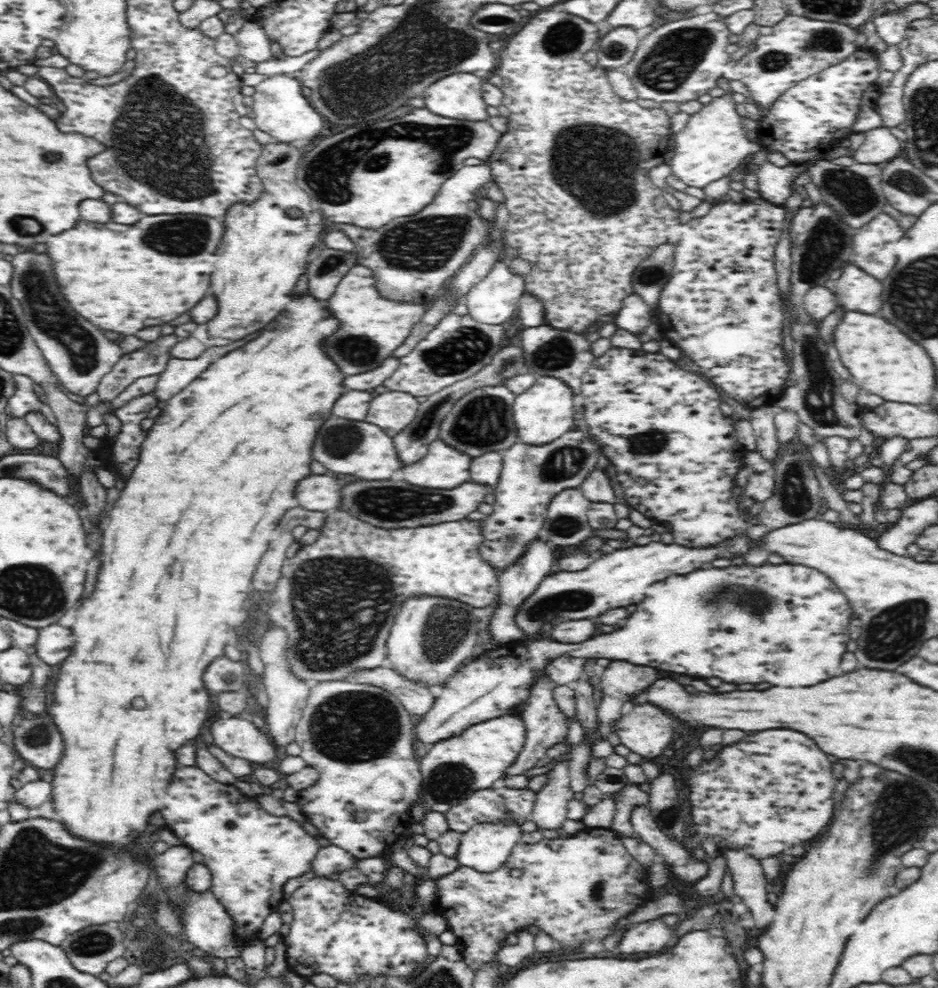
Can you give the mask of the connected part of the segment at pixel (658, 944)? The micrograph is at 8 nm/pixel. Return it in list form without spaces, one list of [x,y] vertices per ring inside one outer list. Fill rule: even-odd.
[[[662,920],[642,922],[630,926],[622,940],[618,950],[624,954],[644,954],[644,952],[658,952],[666,948],[672,940],[672,928],[662,924]]]

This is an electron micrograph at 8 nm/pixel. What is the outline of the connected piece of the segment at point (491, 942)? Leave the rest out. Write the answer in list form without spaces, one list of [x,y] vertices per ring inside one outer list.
[[[592,828],[578,832],[573,837],[558,838],[557,840],[548,840],[544,837],[538,844],[519,844],[512,850],[508,860],[506,860],[502,866],[498,866],[496,870],[492,871],[493,872],[490,873],[482,873],[478,870],[459,865],[451,874],[434,880],[437,882],[437,887],[439,888],[439,891],[435,894],[433,899],[435,909],[441,912],[447,920],[448,929],[457,936],[463,957],[462,959],[464,962],[468,963],[468,966],[470,966],[473,971],[478,970],[478,968],[482,966],[482,962],[490,962],[490,960],[497,961],[496,953],[501,947],[507,945],[504,936],[508,936],[508,932],[519,932],[520,930],[527,929],[529,925],[534,925],[537,928],[546,930],[548,935],[552,936],[552,938],[558,938],[558,940],[564,940],[564,942],[566,942],[566,940],[570,940],[568,928],[570,928],[570,926],[576,926],[576,944],[562,944],[562,946],[566,946],[566,948],[574,948],[574,946],[582,946],[582,944],[588,942],[588,940],[602,940],[604,936],[608,936],[608,934],[612,932],[612,930],[610,930],[612,924],[614,924],[618,918],[622,918],[622,914],[634,910],[632,906],[638,908],[638,906],[642,906],[642,904],[646,904],[646,902],[650,900],[650,896],[648,896],[648,880],[644,878],[642,866],[627,852],[621,842],[620,834],[612,829]]]

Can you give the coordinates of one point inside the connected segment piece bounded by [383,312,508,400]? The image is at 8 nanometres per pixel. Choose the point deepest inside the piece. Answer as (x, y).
(458, 347)

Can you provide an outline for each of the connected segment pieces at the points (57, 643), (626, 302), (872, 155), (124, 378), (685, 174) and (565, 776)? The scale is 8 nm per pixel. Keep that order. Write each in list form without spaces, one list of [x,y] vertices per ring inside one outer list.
[[[47,626],[37,629],[39,632],[35,650],[46,664],[59,665],[68,656],[68,646],[72,646],[72,632],[64,626]]]
[[[632,293],[622,300],[622,308],[616,312],[614,322],[618,330],[626,330],[629,334],[644,337],[644,328],[651,324],[655,309],[650,308],[642,298]]]
[[[885,126],[865,132],[864,142],[858,150],[852,150],[850,156],[855,162],[877,165],[896,158],[904,142],[894,136],[890,129],[890,126]]]
[[[161,334],[148,342],[142,350],[124,353],[120,361],[98,382],[96,394],[100,402],[113,401],[136,378],[161,374],[171,360],[171,350],[180,342],[178,335]]]
[[[731,93],[713,98],[698,112],[691,114],[684,130],[674,135],[671,142],[673,156],[667,163],[672,168],[671,176],[680,180],[681,184],[704,188],[710,182],[728,176],[734,168],[738,168],[740,162],[761,150],[762,146],[759,143],[752,143],[746,139],[740,127],[740,115],[735,104]]]
[[[558,763],[552,772],[546,774],[546,784],[534,794],[534,809],[530,815],[538,829],[563,829],[567,820],[567,804],[576,797],[569,785],[569,763]]]

